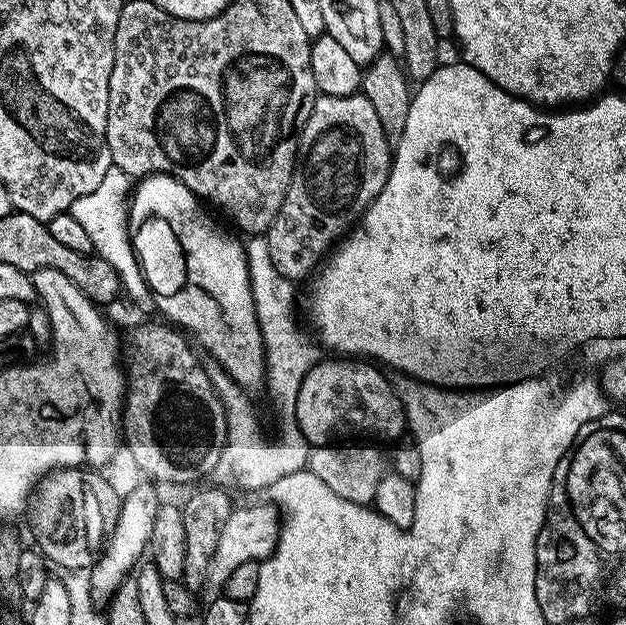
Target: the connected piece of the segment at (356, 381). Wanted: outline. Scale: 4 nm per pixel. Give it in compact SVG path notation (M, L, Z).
M329 358L333 360L325 360L320 364L320 362L314 363L312 367L310 367L309 371L305 373L305 377L303 378L303 382L299 386L299 394L297 395L297 425L299 426L299 430L303 434L303 438L308 442L311 446L316 445L332 445L334 442L340 441L340 436L378 436L381 440L397 440L400 441L402 437L401 435L406 435L407 425L405 422L405 411L403 410L403 406L399 402L399 398L397 397L397 389L391 383L389 384L389 380L384 376L386 373L382 371L380 367L374 366L369 362L358 362L353 358Z

